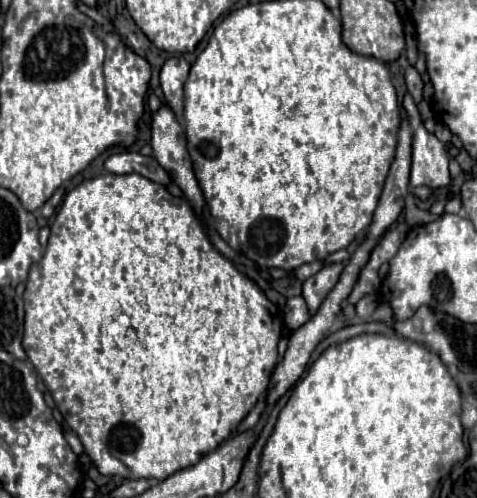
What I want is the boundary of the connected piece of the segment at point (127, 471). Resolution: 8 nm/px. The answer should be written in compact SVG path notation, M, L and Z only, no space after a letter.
M104 174L82 182L64 198L62 208L52 224L44 258L30 268L24 292L24 308L26 318L22 348L48 386L68 428L78 434L86 454L94 460L98 472L106 476L122 476L128 480L166 480L174 472L194 466L204 454L220 446L248 416L252 410L252 400L256 404L258 398L266 392L270 374L278 362L278 340L282 332L280 310L266 298L256 282L240 274L210 244L206 232L202 230L190 204L184 198L172 196L164 186L142 178L140 174Z

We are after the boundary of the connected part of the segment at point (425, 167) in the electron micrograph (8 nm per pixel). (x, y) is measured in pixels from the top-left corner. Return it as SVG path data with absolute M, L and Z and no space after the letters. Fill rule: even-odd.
M420 124L412 138L410 186L444 188L448 184L450 172L446 148L434 134L428 134L426 128Z

